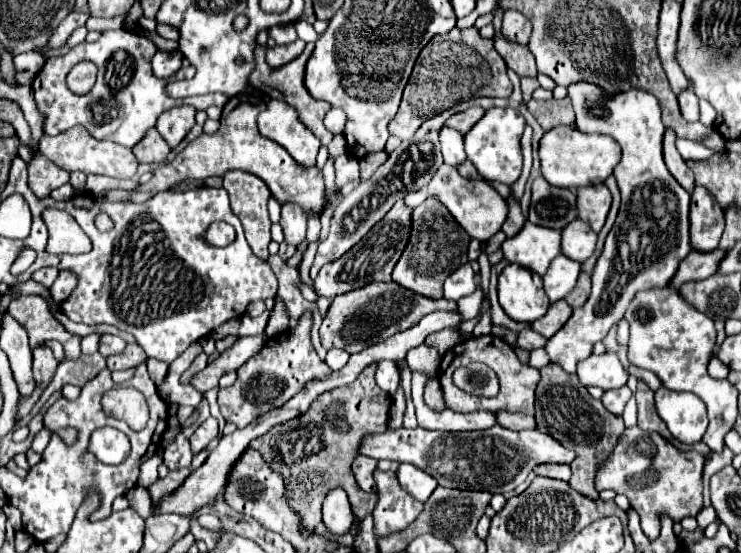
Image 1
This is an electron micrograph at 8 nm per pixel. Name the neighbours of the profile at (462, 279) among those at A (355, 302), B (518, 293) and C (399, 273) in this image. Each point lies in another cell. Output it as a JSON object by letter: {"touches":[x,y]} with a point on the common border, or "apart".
{"A":{"touches":[449,299]},"B":"apart","C":{"touches":[449,275]}}

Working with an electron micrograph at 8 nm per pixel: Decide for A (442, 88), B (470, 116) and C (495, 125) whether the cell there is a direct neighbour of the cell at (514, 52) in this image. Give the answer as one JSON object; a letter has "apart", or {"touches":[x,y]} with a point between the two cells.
{"A":{"touches":[499,54]},"B":"apart","C":"apart"}

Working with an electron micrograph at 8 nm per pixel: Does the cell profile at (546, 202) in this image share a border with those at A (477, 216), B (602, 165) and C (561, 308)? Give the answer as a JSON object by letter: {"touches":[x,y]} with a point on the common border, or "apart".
{"A":"apart","B":{"touches":[556,185]},"C":"apart"}

